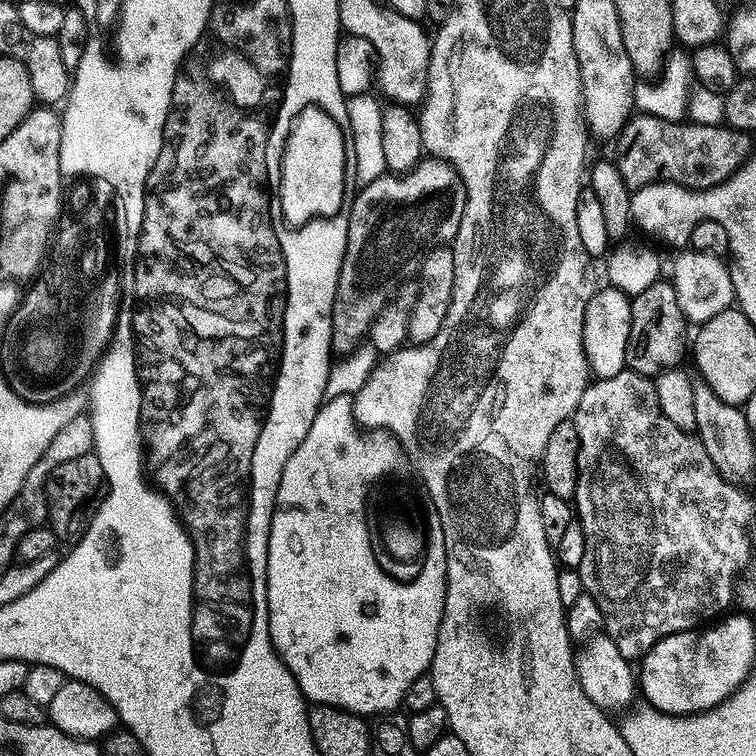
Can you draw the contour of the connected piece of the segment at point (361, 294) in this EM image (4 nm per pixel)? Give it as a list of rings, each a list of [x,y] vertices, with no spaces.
[[[435,158],[421,159],[405,174],[382,175],[357,191],[332,307],[332,351],[337,357],[349,356],[360,347],[380,311],[392,303],[402,286],[419,277],[424,259],[435,248],[451,245],[463,209],[460,176]]]

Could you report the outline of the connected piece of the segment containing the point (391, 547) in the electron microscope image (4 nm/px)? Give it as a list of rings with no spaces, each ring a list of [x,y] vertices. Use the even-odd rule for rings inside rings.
[[[352,397],[325,399],[306,438],[302,438],[298,450],[294,450],[294,454],[286,462],[286,470],[282,472],[282,482],[276,495],[276,511],[272,513],[270,522],[265,586],[271,646],[300,688],[305,701],[313,705],[325,704],[330,708],[345,708],[346,711],[355,712],[365,718],[395,713],[392,711],[396,707],[399,709],[404,703],[406,686],[410,686],[414,678],[425,675],[431,669],[436,649],[436,627],[440,623],[440,614],[444,607],[444,564],[416,564],[416,556],[424,556],[424,548],[428,548],[428,544],[424,544],[424,536],[420,536],[420,532],[396,532],[396,528],[376,528],[376,520],[368,516],[368,500],[364,500],[364,496],[368,496],[368,484],[372,484],[372,480],[376,480],[380,472],[392,472],[392,460],[396,460],[399,448],[399,444],[388,433],[361,430],[358,427],[352,413]],[[384,568],[388,568],[388,572],[396,572],[396,576],[384,576]]]

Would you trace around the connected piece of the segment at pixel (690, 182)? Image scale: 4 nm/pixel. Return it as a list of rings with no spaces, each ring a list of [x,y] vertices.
[[[641,115],[640,120],[636,119],[628,120],[615,141],[615,144],[617,144],[614,162],[622,174],[622,182],[626,182],[629,190],[645,188],[651,184],[657,185],[661,182],[677,184],[682,188],[691,190],[713,188],[724,183],[725,180],[729,180],[754,155],[753,137],[749,133],[737,132],[727,126],[719,124],[700,125],[693,122],[684,122],[677,126],[675,123],[645,115]]]

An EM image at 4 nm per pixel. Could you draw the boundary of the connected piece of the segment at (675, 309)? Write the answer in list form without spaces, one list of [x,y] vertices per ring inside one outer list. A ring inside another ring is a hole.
[[[659,278],[642,293],[631,297],[631,303],[632,317],[625,354],[627,371],[655,378],[658,373],[677,367],[684,352],[686,354],[686,344],[684,348],[686,321],[682,314],[682,306],[678,306],[678,294],[672,283]]]

